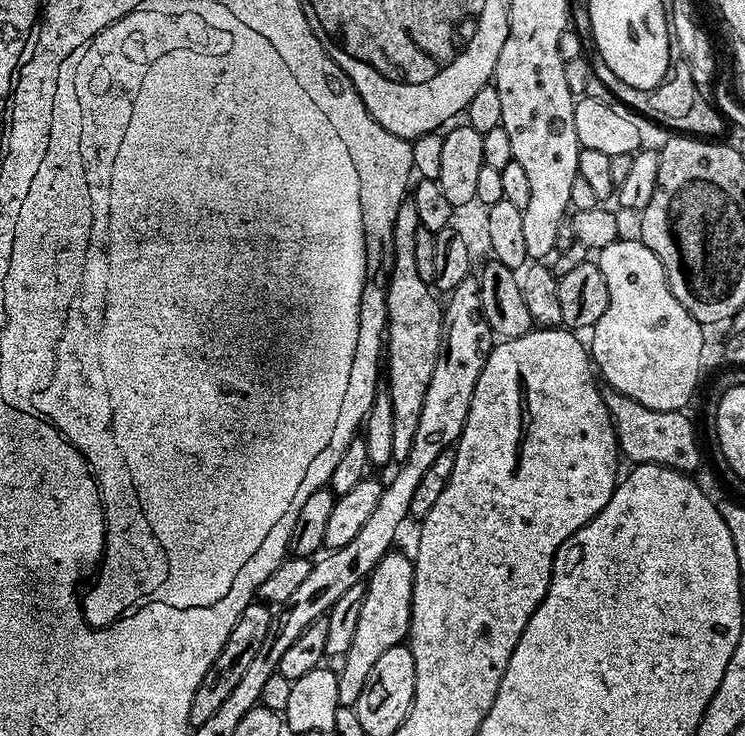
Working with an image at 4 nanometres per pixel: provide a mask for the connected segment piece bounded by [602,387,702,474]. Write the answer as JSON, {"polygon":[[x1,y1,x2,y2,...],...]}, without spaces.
{"polygon":[[605,387,602,395,604,405,612,419,616,431,616,443,619,451,633,465,661,464,664,468,673,468,675,472,695,473,701,467,700,440,696,437,696,428,692,420,683,411,667,412,666,410,650,410,650,406,642,406,628,398,626,394]]}

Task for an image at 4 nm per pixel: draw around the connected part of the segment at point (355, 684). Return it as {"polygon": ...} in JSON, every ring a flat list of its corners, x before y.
{"polygon":[[393,550,384,555,376,569,369,574,364,584,362,610,358,613,358,627,354,630,354,642,350,642,350,650,344,653,342,663,338,668,338,705,341,708,352,708,358,702,358,694,362,694,362,686,366,686,366,678,370,678,370,670,374,670,374,662,378,662,381,654,386,654,394,646,404,644,408,639,408,627,412,617,412,591,414,590,413,557,399,550]]}

